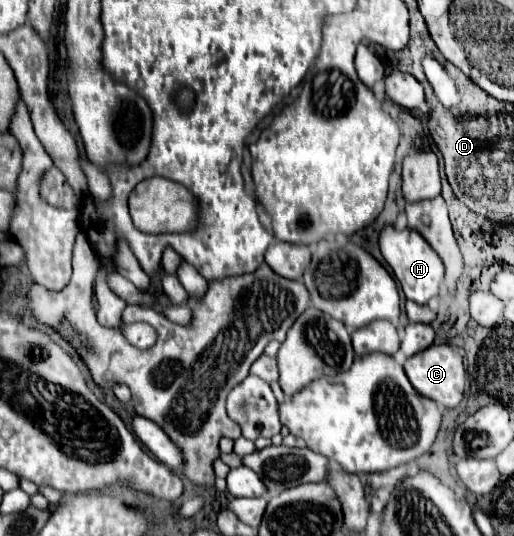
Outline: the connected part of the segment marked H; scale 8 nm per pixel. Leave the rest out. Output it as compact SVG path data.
M387 224L379 234L379 248L387 264L393 268L393 274L399 280L407 300L413 300L417 304L427 304L429 298L439 294L439 284L443 282L443 274L445 274L443 262L417 230L411 228L397 230L393 224Z

